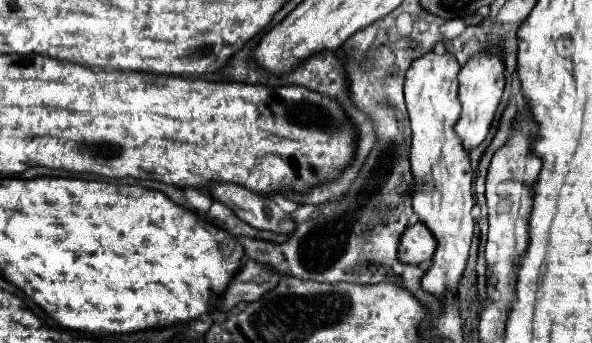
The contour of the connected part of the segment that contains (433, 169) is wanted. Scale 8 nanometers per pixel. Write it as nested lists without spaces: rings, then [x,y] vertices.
[[[431,50],[413,60],[405,76],[405,102],[413,128],[411,170],[417,182],[417,190],[413,192],[413,210],[437,240],[437,250],[433,254],[431,268],[421,278],[421,288],[433,296],[439,296],[439,300],[445,300],[447,294],[457,296],[475,228],[475,218],[471,212],[475,198],[469,154],[463,150],[461,140],[453,132],[453,124],[461,112],[461,104],[457,100],[459,70],[461,66],[453,54],[443,52],[443,56],[439,56],[439,52]]]

